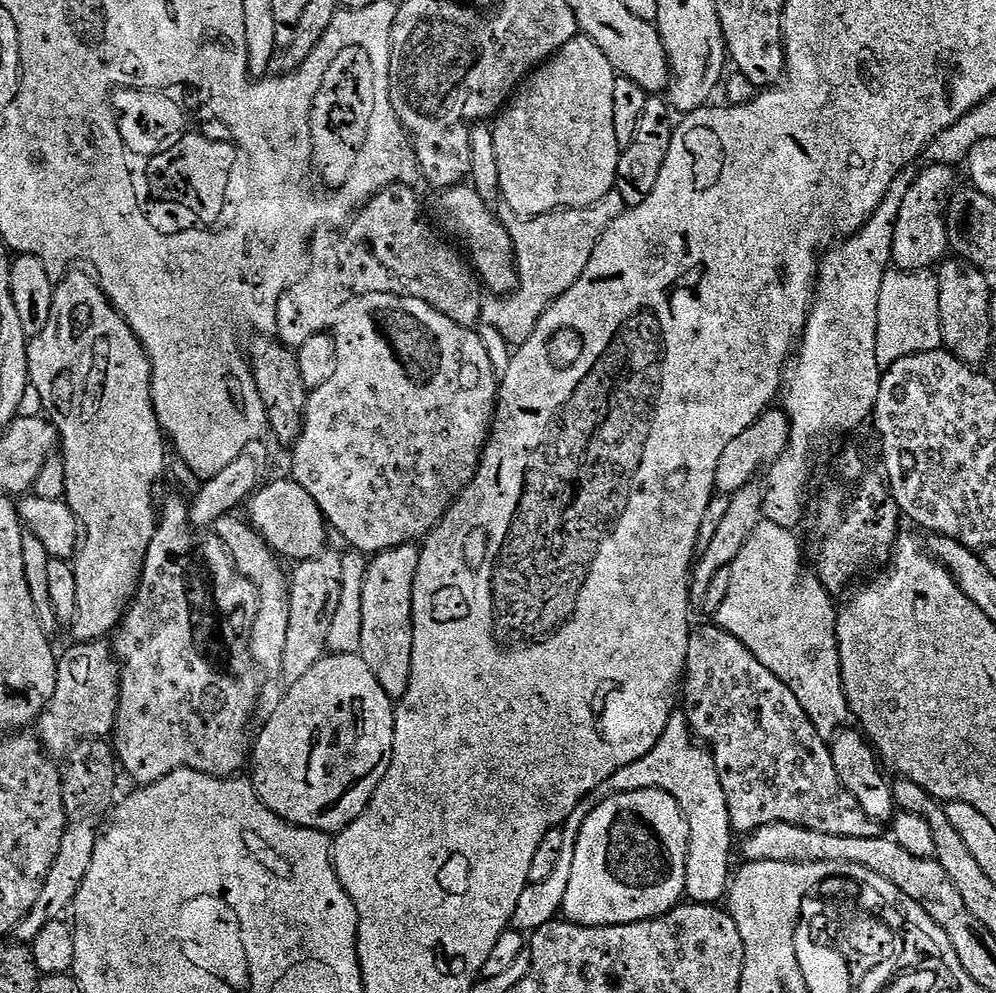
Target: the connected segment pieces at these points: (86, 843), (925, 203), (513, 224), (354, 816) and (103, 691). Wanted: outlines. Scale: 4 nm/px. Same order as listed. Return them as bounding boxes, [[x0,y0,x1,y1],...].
[[14,820,98,946],[892,163,957,272],[480,190,626,346],[250,654,396,834],[38,640,120,758]]

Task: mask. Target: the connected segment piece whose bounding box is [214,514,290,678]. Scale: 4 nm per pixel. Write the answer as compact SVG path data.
M229 514L218 518L214 531L219 540L227 546L236 569L254 586L256 601L260 603L252 627L252 659L265 677L279 677L282 670L282 653L286 647L286 630L290 627L289 577L286 575L286 568L284 572L283 566L280 565L283 564L281 557L273 552L272 547L257 534L256 529L243 515Z

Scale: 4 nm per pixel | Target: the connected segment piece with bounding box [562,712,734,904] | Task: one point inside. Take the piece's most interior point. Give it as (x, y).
(677, 764)

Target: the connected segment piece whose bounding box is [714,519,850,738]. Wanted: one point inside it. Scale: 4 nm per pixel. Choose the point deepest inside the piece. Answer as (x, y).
(790, 626)

